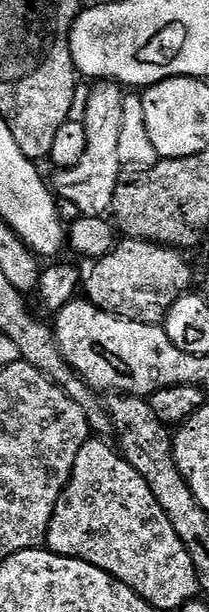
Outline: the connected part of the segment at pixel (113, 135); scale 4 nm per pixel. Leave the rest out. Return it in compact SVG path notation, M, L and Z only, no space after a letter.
M109 80L97 81L84 108L82 123L87 137L87 147L84 160L68 170L58 170L55 173L52 190L59 199L72 200L83 217L97 218L107 215L113 207L116 184L122 175L120 164L120 133L123 124L123 100L125 91L123 87Z

